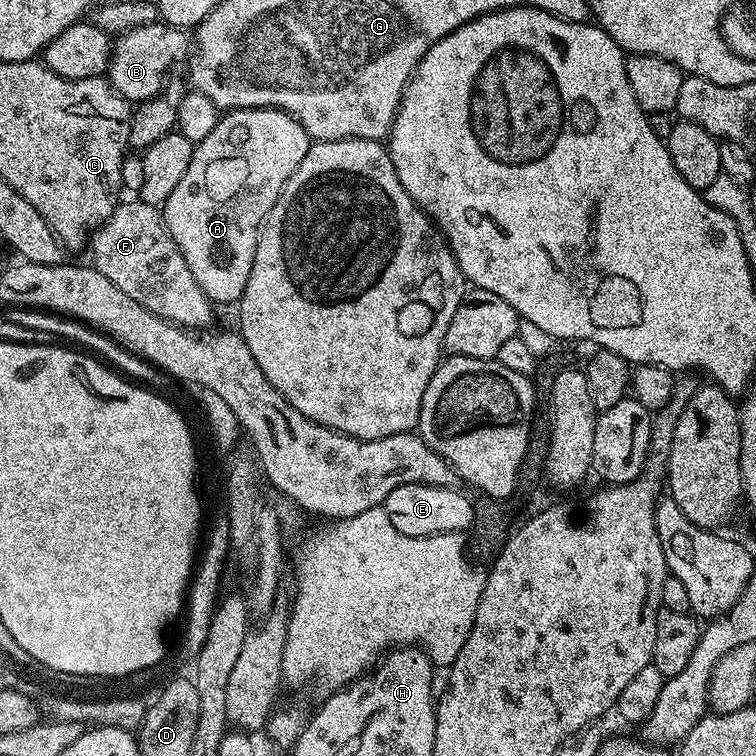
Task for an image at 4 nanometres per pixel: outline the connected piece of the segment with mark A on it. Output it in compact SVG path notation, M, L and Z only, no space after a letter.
M234 108L225 111L210 134L194 144L190 164L186 166L186 172L182 174L182 178L178 178L178 186L174 186L174 190L170 190L170 196L162 205L162 215L170 238L178 246L182 258L186 258L186 266L190 266L190 274L194 274L194 282L198 282L198 286L207 294L213 305L235 305L242 298L242 294L246 290L246 282L250 282L250 266L254 266L254 250L258 246L260 228L264 224L264 219L270 214L274 202L278 202L278 194L282 194L290 174L294 174L294 170L298 170L302 158L306 158L309 147L308 132L294 119L291 112L283 112L280 108Z

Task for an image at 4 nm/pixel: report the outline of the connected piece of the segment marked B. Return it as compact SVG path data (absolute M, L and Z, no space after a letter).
M163 22L138 26L123 33L113 43L106 79L123 100L141 102L158 95L172 72L171 68L175 64L183 65L189 56L190 36L185 29Z

